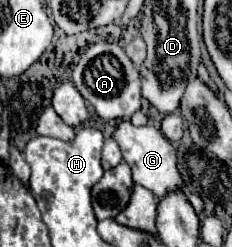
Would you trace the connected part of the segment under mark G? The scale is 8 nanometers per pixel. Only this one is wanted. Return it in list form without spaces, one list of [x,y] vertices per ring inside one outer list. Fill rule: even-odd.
[[[122,121],[118,125],[116,133],[114,133],[114,139],[120,143],[124,161],[132,167],[134,183],[150,189],[156,197],[164,197],[172,191],[182,191],[184,189],[182,175],[176,167],[176,149],[158,129],[154,129],[152,125],[134,127],[130,121]]]

